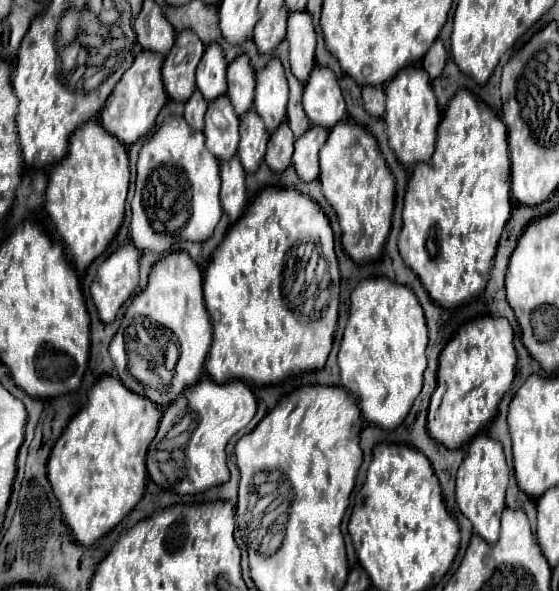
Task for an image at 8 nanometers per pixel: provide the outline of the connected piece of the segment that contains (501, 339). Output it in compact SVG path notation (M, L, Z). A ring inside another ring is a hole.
M478 317L460 327L440 353L438 387L428 407L428 433L448 449L464 447L494 419L500 399L514 381L514 373L516 351L512 345L512 327L504 317ZM436 393L440 393L440 403L434 411Z

